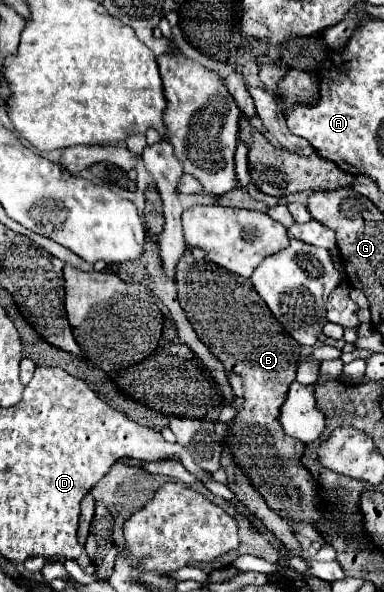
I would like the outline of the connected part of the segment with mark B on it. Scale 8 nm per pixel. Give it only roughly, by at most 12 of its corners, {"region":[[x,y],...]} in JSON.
{"region":[[187,247],[179,303],[243,377],[225,433],[267,505],[305,525],[323,511],[303,443],[279,407],[301,345],[251,279]]}

